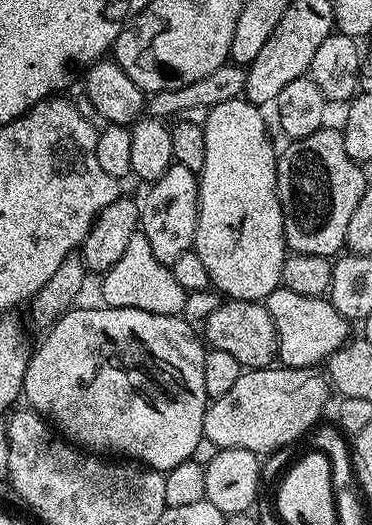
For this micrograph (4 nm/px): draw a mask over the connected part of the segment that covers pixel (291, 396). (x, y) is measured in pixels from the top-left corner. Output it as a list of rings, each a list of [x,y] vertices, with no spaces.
[[[272,365],[244,370],[237,377],[233,389],[225,397],[210,400],[203,418],[203,438],[213,441],[221,449],[224,447],[244,447],[263,457],[279,447],[294,444],[303,434],[310,432],[320,422],[319,414],[327,403],[329,392],[328,376],[314,367],[285,367]]]

